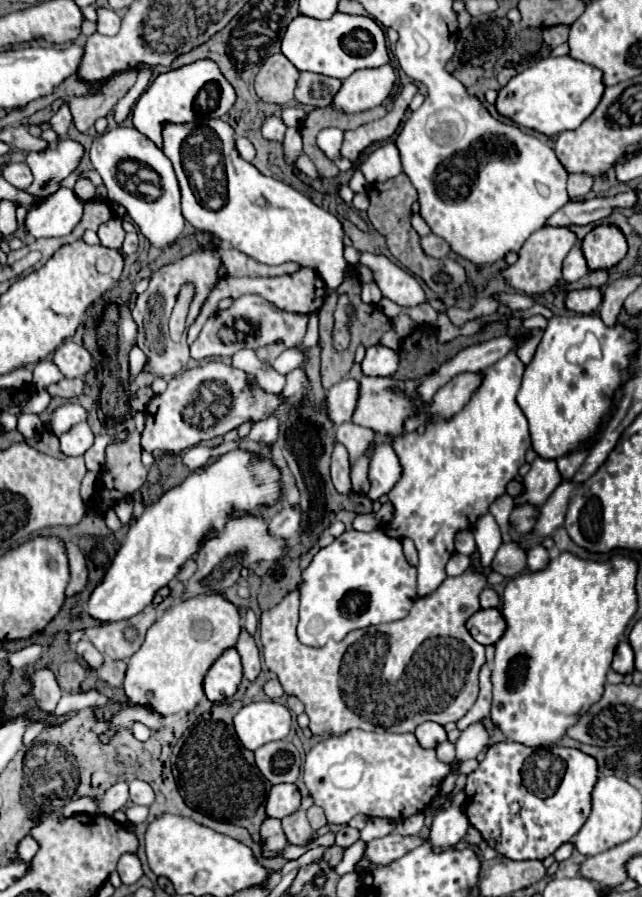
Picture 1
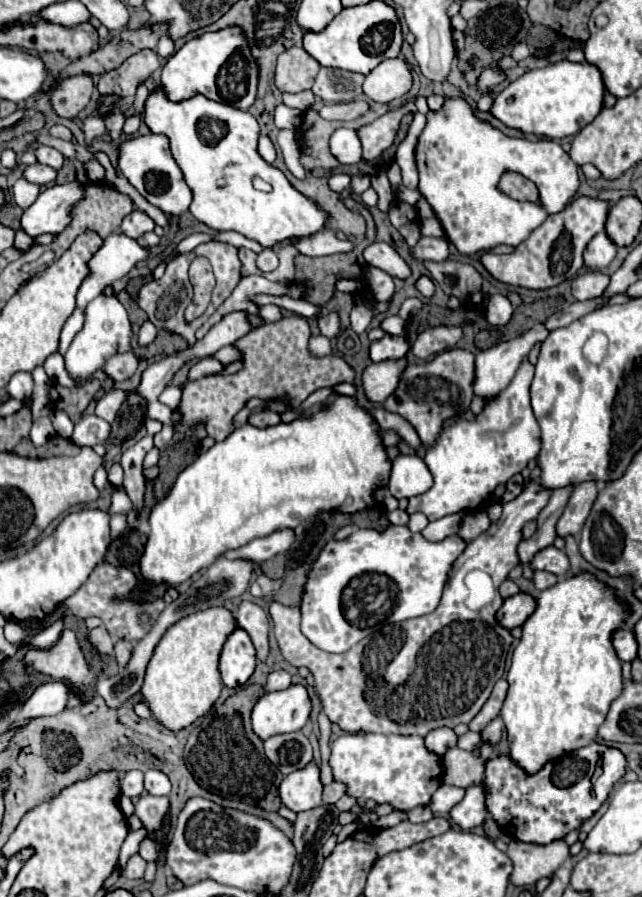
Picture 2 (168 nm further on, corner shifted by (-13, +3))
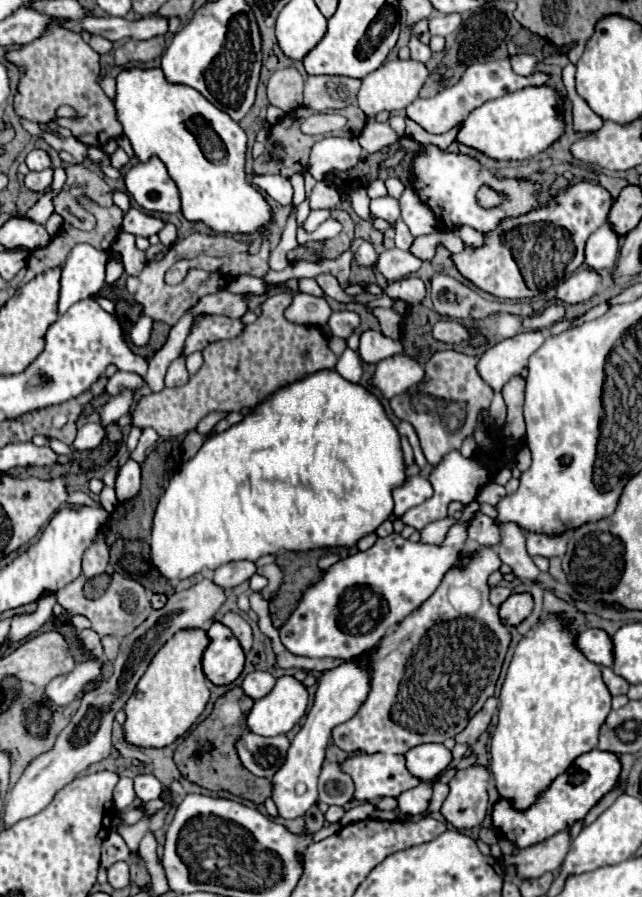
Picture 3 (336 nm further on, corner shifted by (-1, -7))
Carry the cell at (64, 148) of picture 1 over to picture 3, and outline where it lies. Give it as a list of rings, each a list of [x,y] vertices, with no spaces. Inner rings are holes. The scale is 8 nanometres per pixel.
[[[31,150],[29,154],[27,154],[27,158],[25,158],[25,164],[29,166],[29,170],[45,170],[45,168],[49,168],[51,166],[51,160],[49,160],[49,156],[47,156],[47,152],[43,152],[43,150]]]

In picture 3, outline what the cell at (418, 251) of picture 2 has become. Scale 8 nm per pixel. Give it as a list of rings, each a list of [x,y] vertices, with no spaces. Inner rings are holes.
[[[393,248],[393,250],[385,250],[379,256],[377,268],[387,280],[393,282],[393,280],[401,280],[415,274],[421,268],[421,264],[423,262],[417,256],[413,256],[409,250]]]

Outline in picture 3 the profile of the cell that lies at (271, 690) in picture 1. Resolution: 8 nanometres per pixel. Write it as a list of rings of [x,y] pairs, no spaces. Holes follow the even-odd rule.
[[[251,672],[245,676],[243,680],[243,690],[249,698],[259,700],[263,696],[267,696],[275,686],[275,678],[269,672]]]

